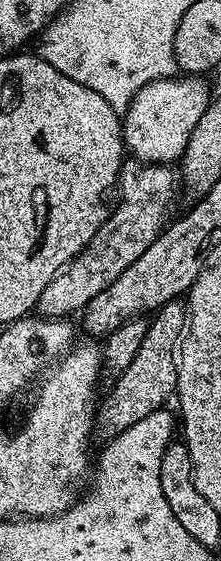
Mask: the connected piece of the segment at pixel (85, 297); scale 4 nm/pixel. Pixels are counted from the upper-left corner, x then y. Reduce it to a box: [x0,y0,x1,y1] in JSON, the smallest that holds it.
[36,159,180,319]

